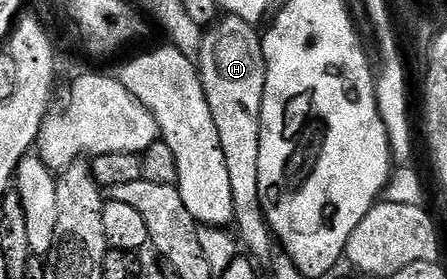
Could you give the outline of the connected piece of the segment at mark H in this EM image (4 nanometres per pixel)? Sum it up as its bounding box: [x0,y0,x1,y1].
[198,16,274,262]

